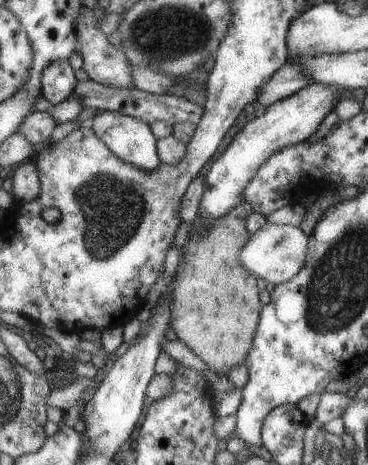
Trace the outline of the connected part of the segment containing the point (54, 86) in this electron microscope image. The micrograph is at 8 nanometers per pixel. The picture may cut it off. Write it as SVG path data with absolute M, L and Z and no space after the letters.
M70 59L55 60L44 69L41 78L43 93L53 106L70 98L75 92L78 80L74 69Z

